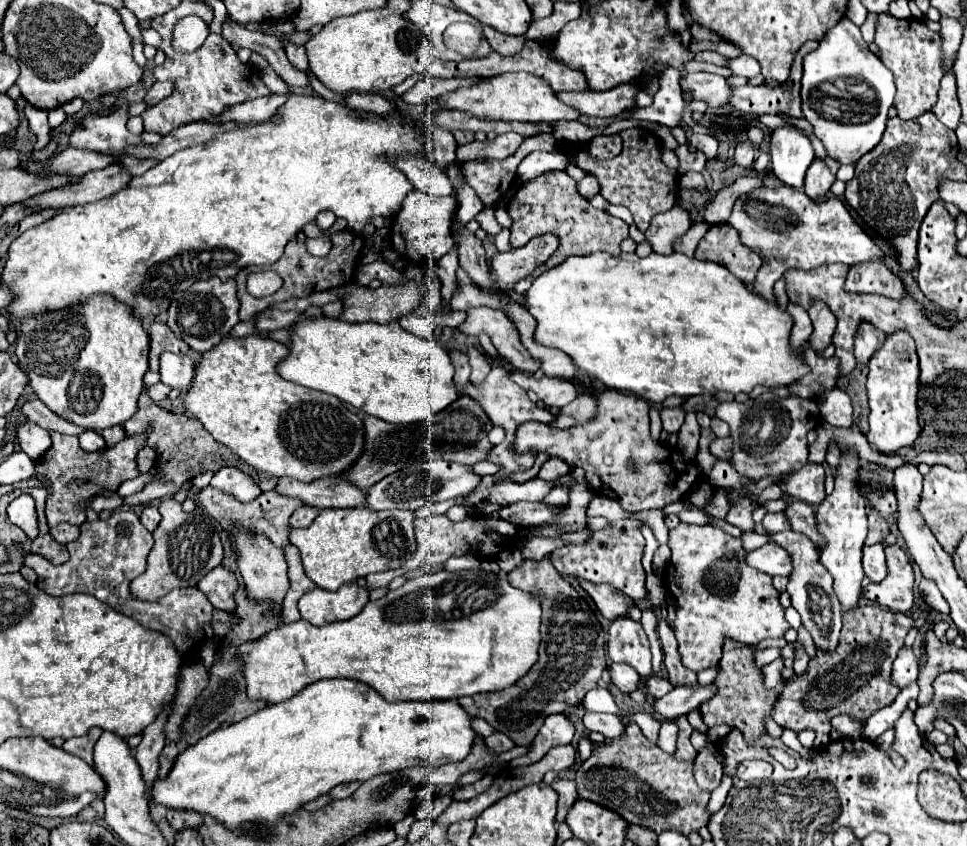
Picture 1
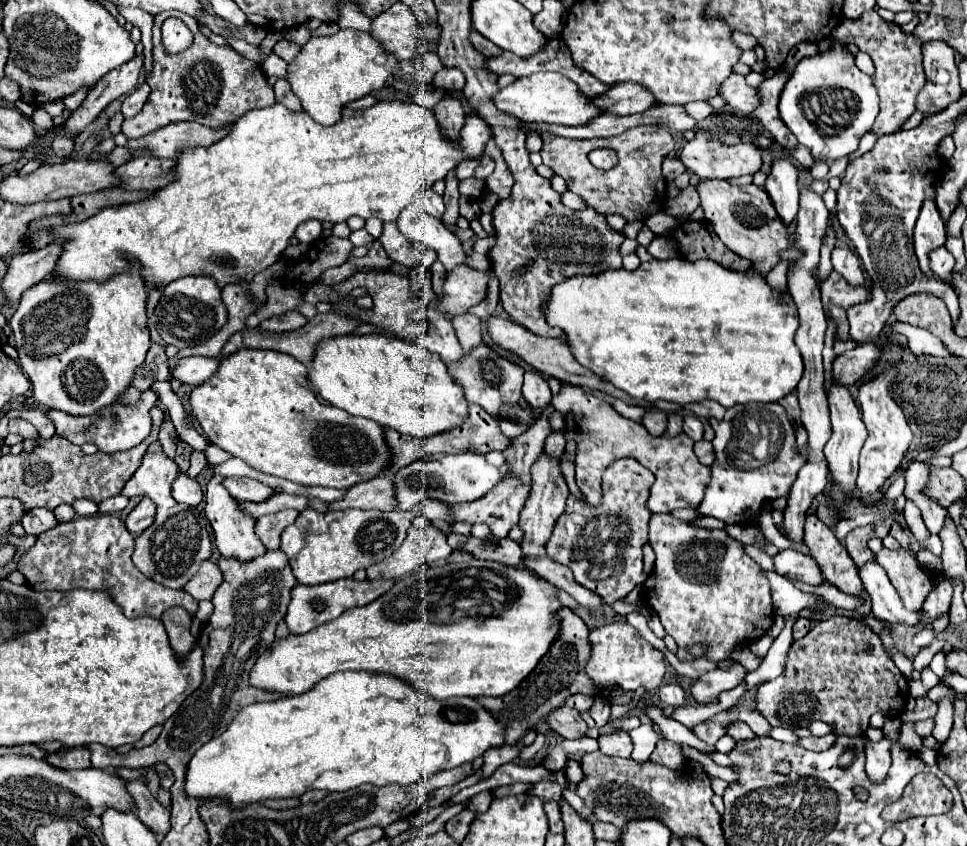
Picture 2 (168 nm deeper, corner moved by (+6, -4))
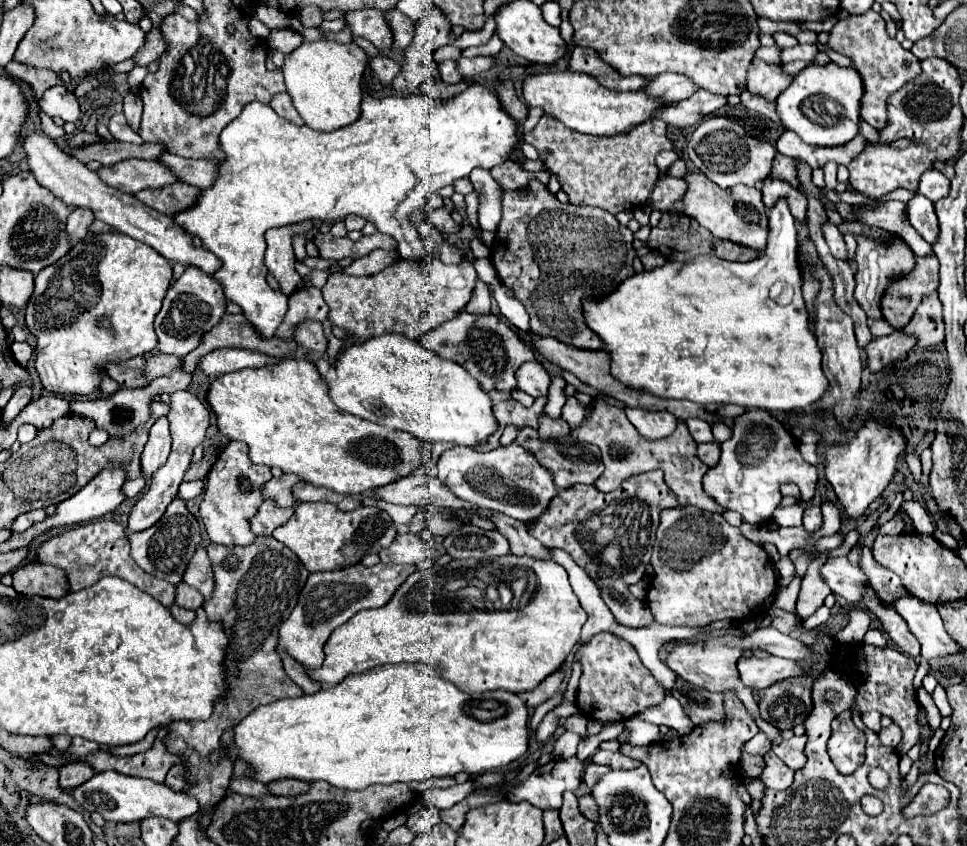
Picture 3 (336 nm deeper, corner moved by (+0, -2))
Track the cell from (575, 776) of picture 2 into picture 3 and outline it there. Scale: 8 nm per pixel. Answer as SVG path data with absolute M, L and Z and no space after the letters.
M588 762L586 768L584 768L584 782L586 782L588 786L594 786L596 780L598 780L602 774L606 774L608 770L610 770L610 768L606 768L606 766L598 766L598 764L594 764L594 762Z

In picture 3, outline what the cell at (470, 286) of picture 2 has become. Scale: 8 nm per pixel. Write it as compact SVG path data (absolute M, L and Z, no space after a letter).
M428 254L426 260L418 260L418 264L400 258L374 276L346 276L340 270L334 270L324 284L322 294L332 312L328 318L350 338L370 340L396 332L420 340L424 332L440 326L466 308L476 278L478 274L468 260L462 260L462 264L444 264Z

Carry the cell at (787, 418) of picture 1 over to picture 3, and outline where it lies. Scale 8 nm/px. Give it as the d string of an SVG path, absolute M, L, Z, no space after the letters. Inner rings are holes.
M748 410L740 418L734 420L734 436L728 442L722 442L722 456L716 468L710 468L704 476L704 490L722 506L728 510L736 510L742 514L744 522L748 524L768 524L772 518L772 512L776 510L780 502L780 484L782 482L794 482L800 486L802 502L810 502L816 490L816 468L806 464L796 450L796 442L786 428L774 420L764 410ZM756 426L764 426L770 434L774 434L774 446L762 456L760 452L748 450L746 436L754 432Z

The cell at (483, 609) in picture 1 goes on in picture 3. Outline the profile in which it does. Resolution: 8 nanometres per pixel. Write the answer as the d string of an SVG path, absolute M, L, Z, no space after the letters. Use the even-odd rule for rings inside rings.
M510 554L510 556L500 556L498 560L454 560L454 562L450 562L448 566L434 566L434 568L430 568L430 570L416 570L416 572L394 592L394 596L390 598L390 602L388 602L386 606L374 608L374 610L360 610L360 612L358 612L356 616L352 616L346 624L342 624L340 628L336 628L336 632L332 632L330 640L328 640L326 646L324 646L326 660L324 660L322 668L312 670L312 672L308 670L308 676L314 678L314 680L318 680L322 686L336 686L336 684L340 684L346 676L350 676L350 674L364 674L364 672L372 670L374 666L382 666L382 664L390 664L390 662L432 662L432 664L438 664L438 666L442 668L442 676L444 676L446 680L450 680L452 684L456 684L456 686L458 686L460 690L464 690L464 692L490 692L490 690L504 688L504 690L510 690L510 692L520 694L520 692L534 690L546 676L550 676L554 670L560 670L560 668L562 668L562 664L566 662L568 654L574 650L574 646L576 646L578 640L580 640L580 630L582 630L586 618L588 618L588 614L584 612L584 608L580 606L576 594L572 592L572 586L570 586L570 582L568 582L566 570L564 570L560 564L552 562L552 560L534 560L532 556L514 556L514 554ZM502 568L514 568L514 580L518 580L518 578L528 578L528 584L530 584L530 586L528 586L528 592L524 594L524 596L528 596L528 600L526 600L526 598L518 598L518 608L512 608L512 606L508 608L508 606L504 606L502 600L500 600L496 582L500 582L498 576L502 576L504 580L506 580L506 576L508 576L508 574L504 574Z

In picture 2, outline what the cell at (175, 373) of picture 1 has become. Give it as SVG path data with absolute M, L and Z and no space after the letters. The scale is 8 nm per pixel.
M192 356L192 358L180 358L176 366L170 370L170 378L180 380L182 384L198 386L206 378L210 378L218 368L218 358L204 358L204 356Z

